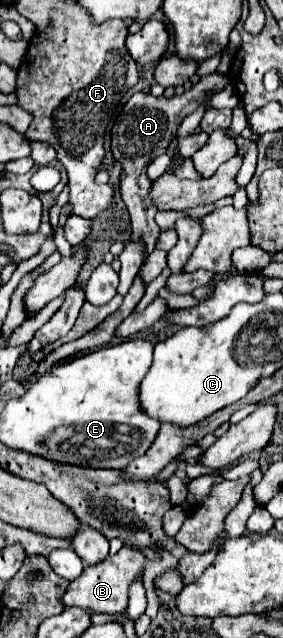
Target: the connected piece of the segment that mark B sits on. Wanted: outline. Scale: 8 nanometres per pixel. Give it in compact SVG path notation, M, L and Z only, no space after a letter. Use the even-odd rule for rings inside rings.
M123 546L117 554L107 556L99 564L85 566L83 574L69 582L69 588L61 596L63 606L79 606L91 612L103 614L121 614L127 608L127 590L135 576L139 576L145 568L145 556L131 546Z

